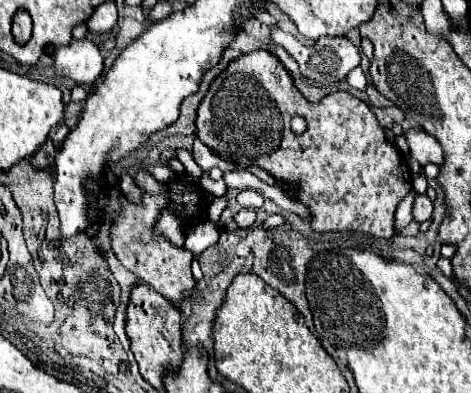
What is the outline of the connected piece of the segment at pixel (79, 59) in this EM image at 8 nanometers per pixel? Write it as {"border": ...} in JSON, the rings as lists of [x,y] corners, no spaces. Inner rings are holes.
{"border":[[[89,39],[71,41],[55,51],[57,75],[69,77],[79,85],[93,85],[103,71],[103,57],[99,47]]]}

